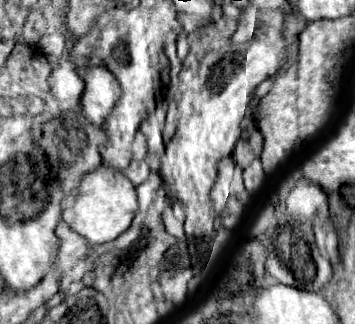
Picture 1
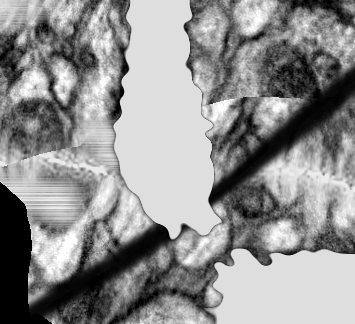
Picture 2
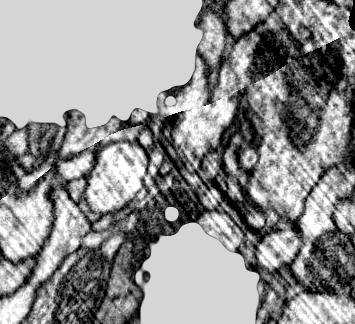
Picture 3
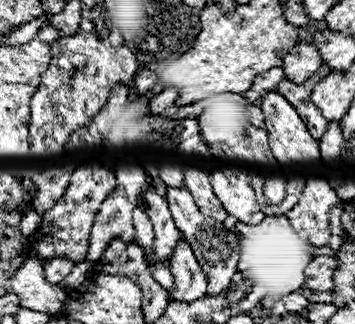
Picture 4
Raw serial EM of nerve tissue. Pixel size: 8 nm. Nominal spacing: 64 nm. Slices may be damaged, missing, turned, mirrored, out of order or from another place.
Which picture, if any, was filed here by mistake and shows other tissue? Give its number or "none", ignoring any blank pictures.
4

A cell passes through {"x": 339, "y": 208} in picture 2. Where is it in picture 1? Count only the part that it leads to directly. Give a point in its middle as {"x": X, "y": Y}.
{"x": 309, "y": 202}

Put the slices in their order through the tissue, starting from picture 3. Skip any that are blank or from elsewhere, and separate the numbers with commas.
3, 2, 1

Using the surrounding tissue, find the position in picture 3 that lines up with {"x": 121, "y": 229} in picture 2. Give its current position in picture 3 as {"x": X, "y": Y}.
{"x": 96, "y": 189}

